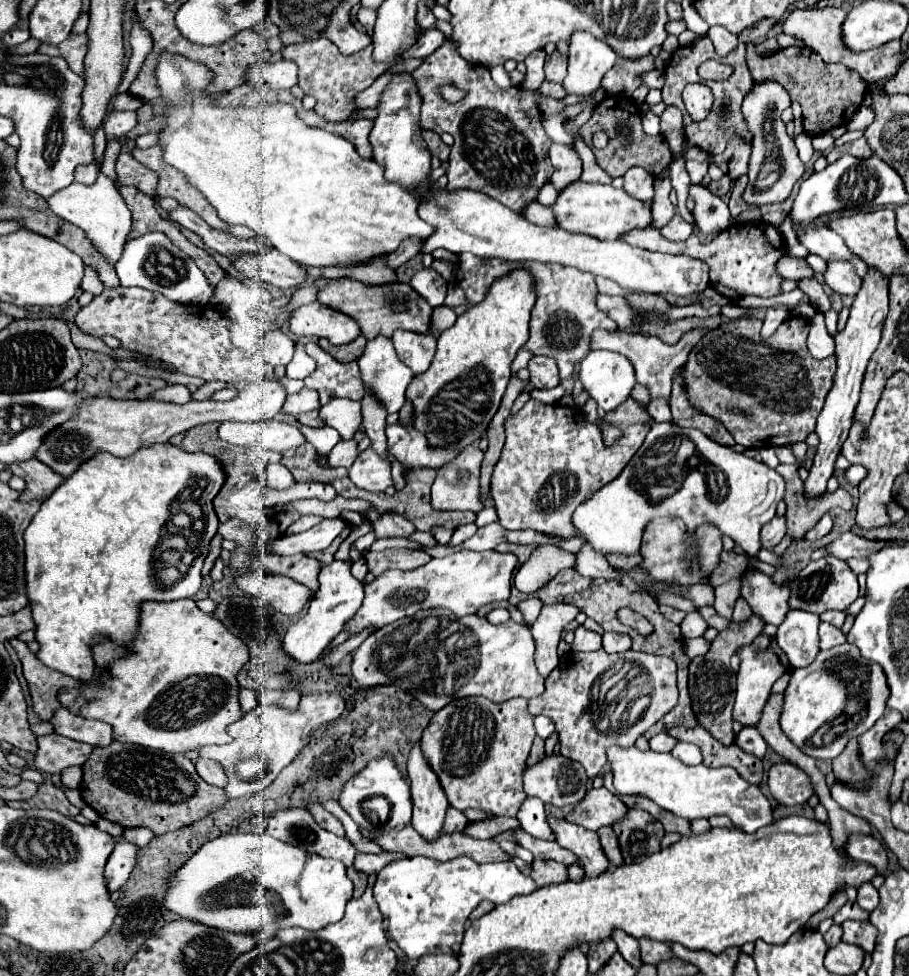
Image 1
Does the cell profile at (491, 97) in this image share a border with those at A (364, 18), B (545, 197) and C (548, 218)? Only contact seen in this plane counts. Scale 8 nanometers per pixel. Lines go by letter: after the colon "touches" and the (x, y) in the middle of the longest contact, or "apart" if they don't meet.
A: apart
B: touches (540, 189)
C: touches (527, 206)

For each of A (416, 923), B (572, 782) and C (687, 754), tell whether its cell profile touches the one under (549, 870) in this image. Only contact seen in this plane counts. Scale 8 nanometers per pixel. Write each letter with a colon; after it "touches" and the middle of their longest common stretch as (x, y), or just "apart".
A: touches (534, 881)
B: apart
C: apart

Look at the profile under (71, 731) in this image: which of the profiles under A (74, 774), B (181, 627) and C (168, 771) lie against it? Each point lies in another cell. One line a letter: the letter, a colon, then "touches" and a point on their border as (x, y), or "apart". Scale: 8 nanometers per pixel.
A: apart
B: touches (90, 719)
C: touches (104, 747)

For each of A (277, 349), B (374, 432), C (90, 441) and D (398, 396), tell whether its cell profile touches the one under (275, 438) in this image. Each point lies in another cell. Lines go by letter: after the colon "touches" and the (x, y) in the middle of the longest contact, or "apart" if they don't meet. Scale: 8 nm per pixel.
A: apart
B: apart
C: touches (248, 421)
D: apart

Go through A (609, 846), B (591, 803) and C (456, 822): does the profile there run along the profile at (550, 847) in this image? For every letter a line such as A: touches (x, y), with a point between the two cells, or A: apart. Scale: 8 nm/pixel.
A: apart
B: apart
C: apart

